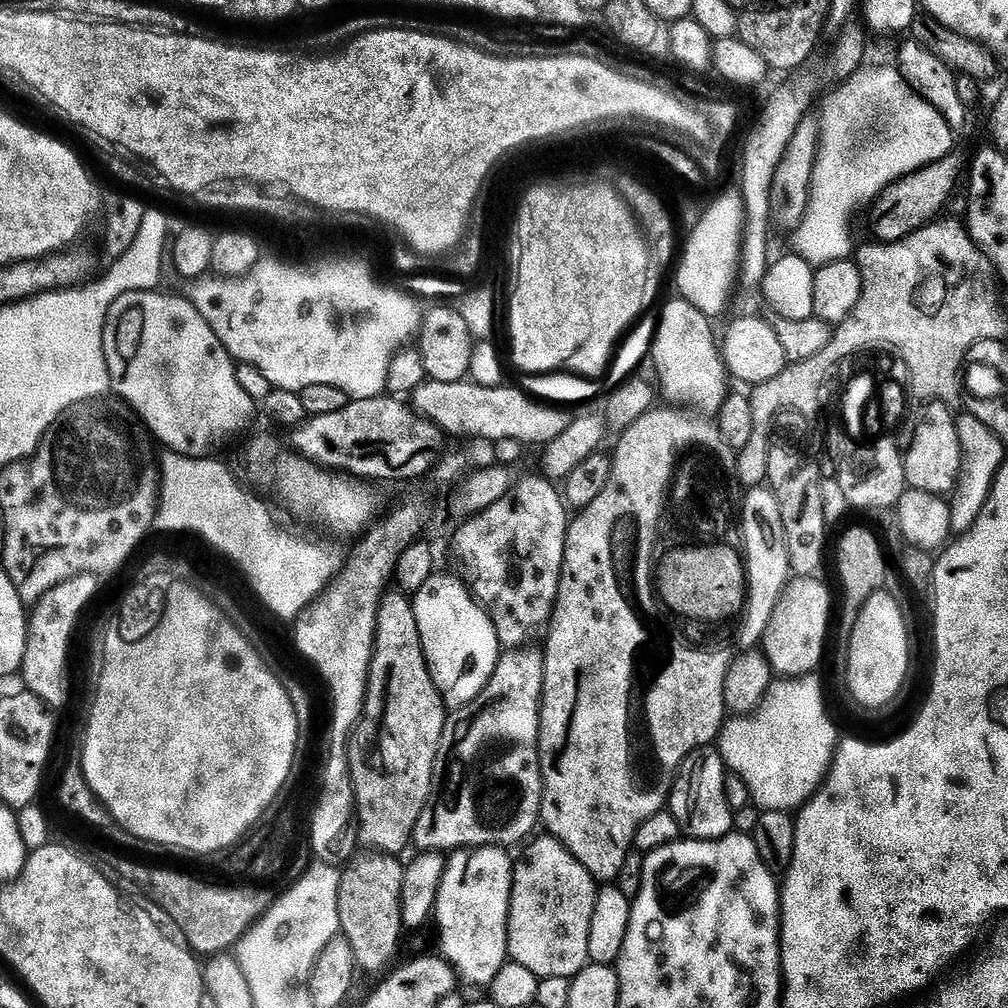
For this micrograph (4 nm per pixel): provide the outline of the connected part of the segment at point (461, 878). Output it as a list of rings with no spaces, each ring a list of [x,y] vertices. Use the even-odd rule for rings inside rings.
[[[470,848],[453,851],[447,859],[448,864],[443,872],[442,886],[439,887],[439,896],[436,899],[436,910],[434,913],[435,923],[438,922],[436,928],[436,942],[441,945],[444,942],[444,936],[472,936],[472,980],[480,980],[477,989],[484,990],[494,982],[495,976],[509,963],[508,954],[508,911],[510,910],[510,898],[512,897],[512,874],[514,871],[513,857],[508,857],[509,853],[502,848]]]

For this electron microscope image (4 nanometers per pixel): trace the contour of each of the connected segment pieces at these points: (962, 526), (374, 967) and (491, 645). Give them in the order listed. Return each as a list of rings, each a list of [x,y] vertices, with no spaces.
[[[969,414],[957,415],[955,421],[960,443],[960,479],[957,480],[955,489],[950,496],[952,530],[956,534],[966,534],[974,526],[978,514],[982,514],[992,484],[996,480],[996,474],[1001,465],[1006,462],[1006,456],[1004,456],[1006,445],[982,422],[978,422],[977,418]]]
[[[392,854],[357,855],[343,869],[340,877],[340,930],[343,939],[350,942],[356,959],[356,967],[361,973],[380,972],[396,956],[400,944],[400,932],[405,931],[404,919],[400,913],[403,863],[399,864]]]
[[[455,574],[432,576],[430,582],[414,594],[414,607],[422,651],[445,709],[467,709],[468,703],[478,698],[490,682],[502,655],[494,622],[469,592],[467,583]]]

